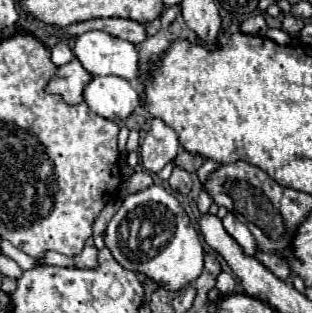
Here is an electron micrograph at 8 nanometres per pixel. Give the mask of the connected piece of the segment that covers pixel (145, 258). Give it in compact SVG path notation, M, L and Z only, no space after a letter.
M160 185L128 195L104 231L104 243L114 259L134 273L156 281L166 291L180 291L202 273L200 235L178 199Z

